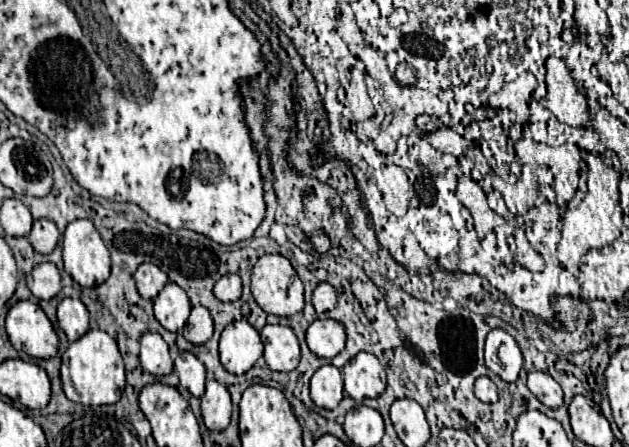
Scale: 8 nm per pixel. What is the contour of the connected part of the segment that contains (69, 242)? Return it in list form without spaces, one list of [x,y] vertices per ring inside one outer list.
[[[90,220],[68,224],[62,240],[64,270],[84,288],[94,288],[110,276],[110,252]]]

